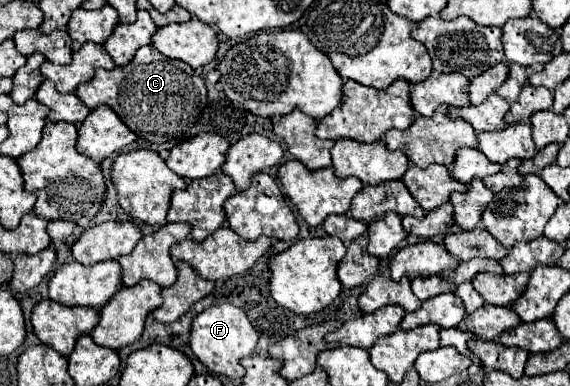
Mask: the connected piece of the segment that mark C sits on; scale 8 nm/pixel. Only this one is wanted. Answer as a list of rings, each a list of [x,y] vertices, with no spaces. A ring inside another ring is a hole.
[[[152,44],[142,46],[132,62],[116,66],[114,70],[98,68],[92,80],[76,88],[76,96],[88,106],[110,106],[122,122],[138,136],[140,148],[164,152],[186,140],[188,130],[196,124],[206,108],[206,84],[202,76],[194,74],[194,68],[182,60],[172,60],[160,54]]]

